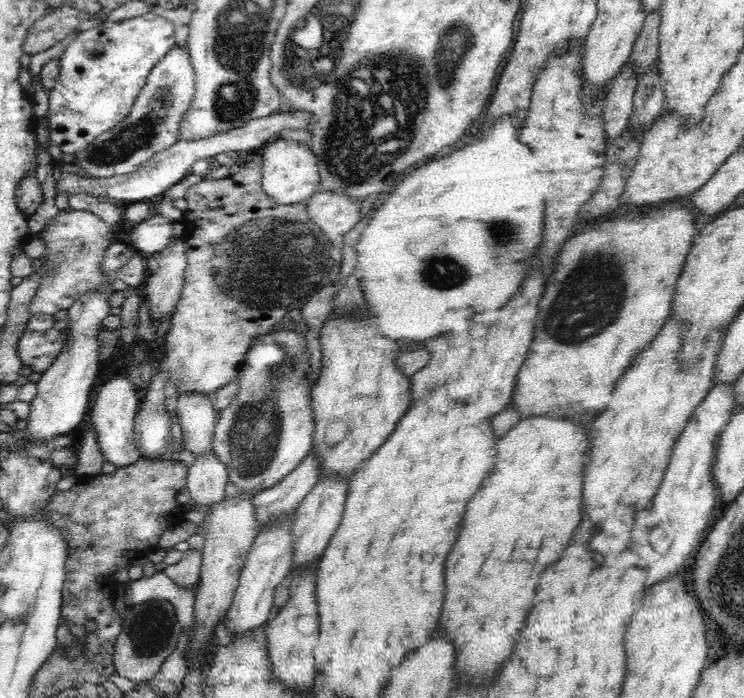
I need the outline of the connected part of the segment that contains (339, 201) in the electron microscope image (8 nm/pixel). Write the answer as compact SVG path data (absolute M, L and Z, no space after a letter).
M318 192L307 202L308 216L332 243L331 255L337 263L342 260L341 249L346 234L362 218L360 208L361 202L354 202L348 194Z

